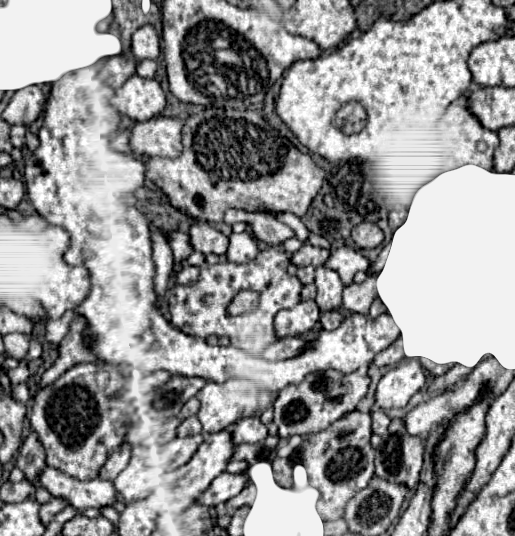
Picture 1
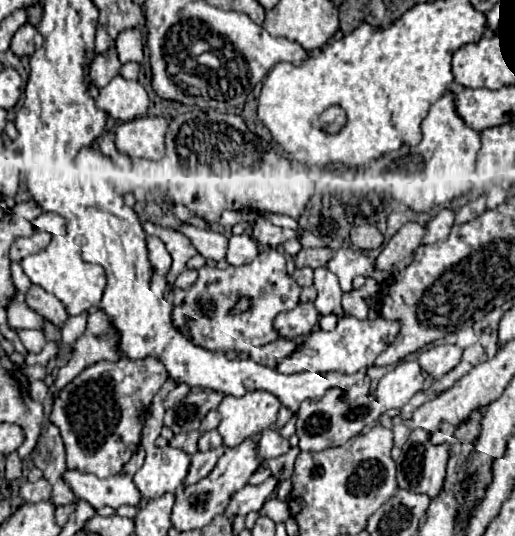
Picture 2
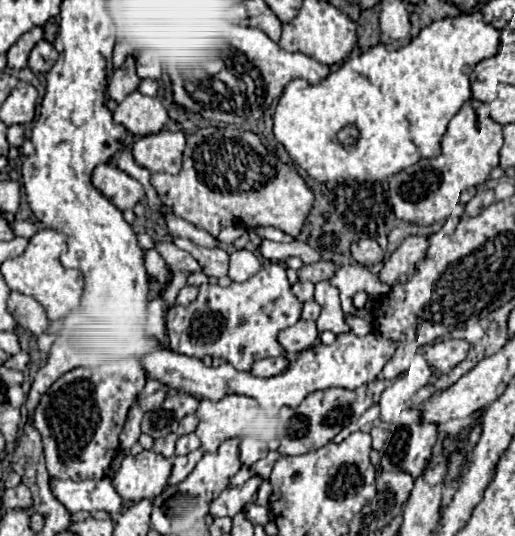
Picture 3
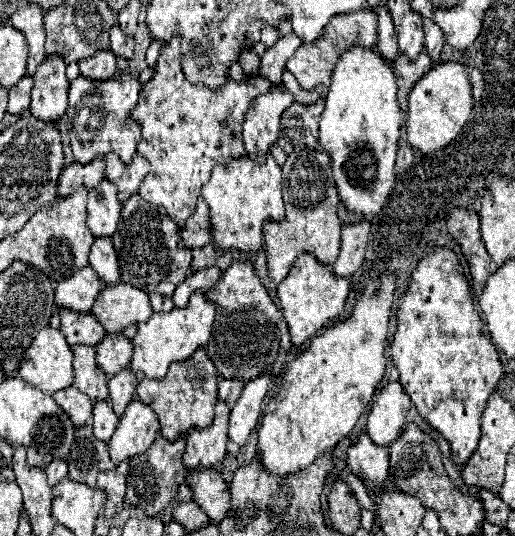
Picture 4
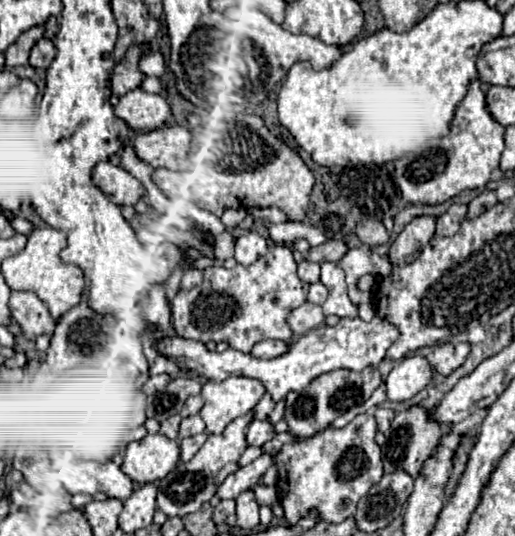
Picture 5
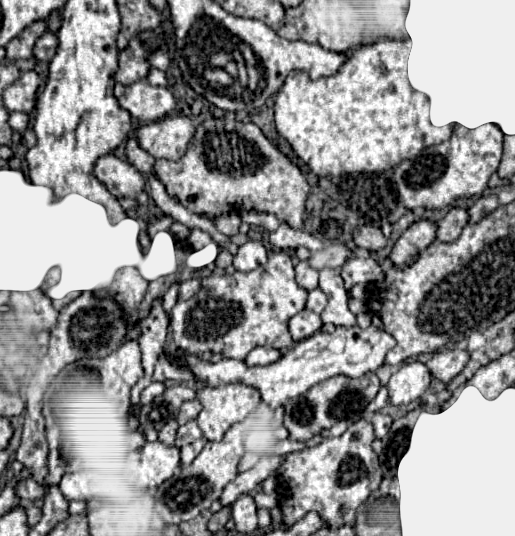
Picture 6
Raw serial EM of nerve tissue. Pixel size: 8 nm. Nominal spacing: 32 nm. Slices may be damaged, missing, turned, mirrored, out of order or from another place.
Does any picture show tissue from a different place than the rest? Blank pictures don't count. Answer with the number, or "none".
4

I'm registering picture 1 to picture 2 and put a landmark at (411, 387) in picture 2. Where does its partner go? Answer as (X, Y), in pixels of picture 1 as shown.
(413, 384)

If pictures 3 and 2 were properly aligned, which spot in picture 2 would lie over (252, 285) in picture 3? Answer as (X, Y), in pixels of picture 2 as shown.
(252, 270)

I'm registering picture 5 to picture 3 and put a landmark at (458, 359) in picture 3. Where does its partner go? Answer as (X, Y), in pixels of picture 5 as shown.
(457, 362)

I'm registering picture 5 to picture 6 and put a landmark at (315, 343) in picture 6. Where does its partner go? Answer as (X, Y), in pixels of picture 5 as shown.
(317, 336)

